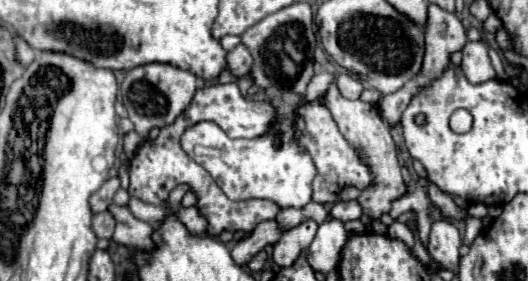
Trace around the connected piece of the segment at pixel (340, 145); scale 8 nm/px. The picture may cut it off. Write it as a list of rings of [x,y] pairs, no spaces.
[[[304,104],[300,108],[300,120],[298,120],[298,136],[300,136],[300,146],[308,150],[308,154],[314,158],[314,164],[318,168],[318,174],[314,178],[312,190],[314,190],[314,200],[320,204],[336,202],[340,196],[340,190],[344,186],[356,186],[364,190],[372,182],[372,170],[370,166],[362,160],[360,152],[348,144],[348,140],[340,134],[334,118],[330,116],[328,108],[324,104]]]

